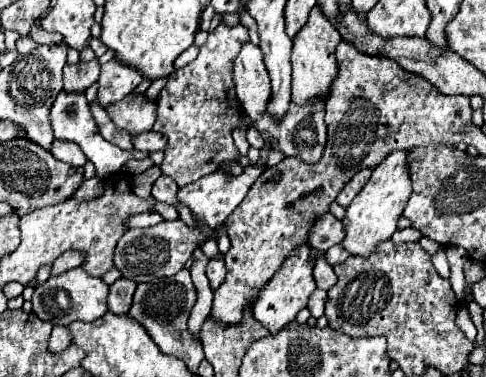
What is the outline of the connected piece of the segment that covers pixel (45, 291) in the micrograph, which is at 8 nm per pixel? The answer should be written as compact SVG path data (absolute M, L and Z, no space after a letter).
M73 268L61 276L51 276L45 284L35 288L35 294L31 298L33 314L37 314L41 320L49 320L51 324L61 324L61 326L67 326L75 320L95 322L109 310L107 294L109 286L101 278L87 276L83 268Z

